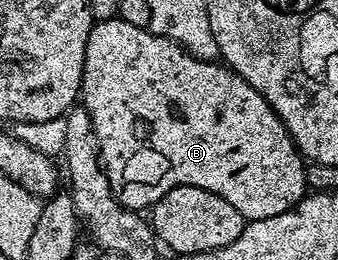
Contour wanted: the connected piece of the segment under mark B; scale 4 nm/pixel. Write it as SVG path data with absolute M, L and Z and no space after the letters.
M120 17L93 24L91 33L87 37L87 49L81 70L79 103L91 117L97 144L101 147L101 162L105 164L105 172L109 178L109 184L113 187L113 195L120 201L122 207L128 207L133 212L144 212L144 207L145 210L152 209L164 195L171 193L171 189L176 187L198 187L223 197L227 205L235 205L235 209L239 209L239 213L245 220L252 221L277 218L285 211L296 207L297 202L305 198L307 194L306 160L294 145L293 138L289 136L289 130L283 125L283 121L245 78L220 62L196 59L181 44L165 39L161 35L155 35L152 30L131 25Z

